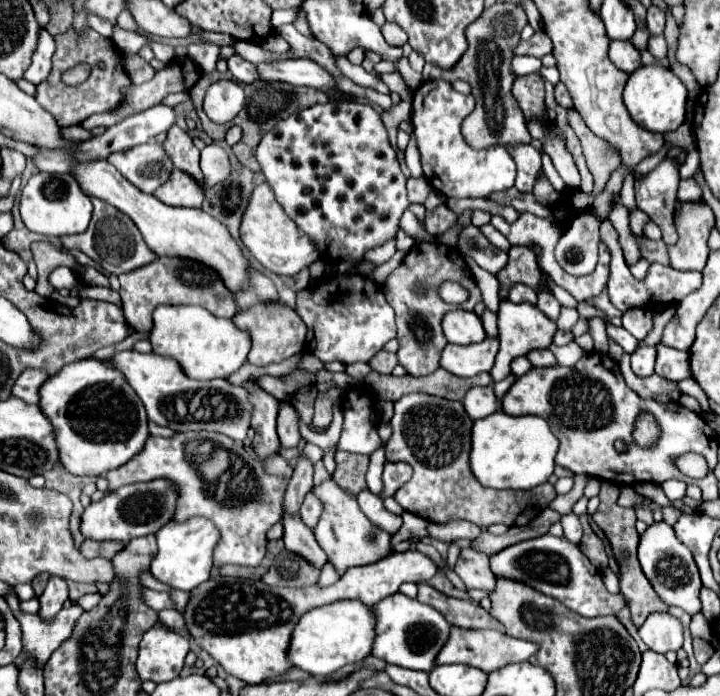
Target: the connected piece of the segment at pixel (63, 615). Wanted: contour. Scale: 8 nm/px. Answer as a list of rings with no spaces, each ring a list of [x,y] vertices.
[[[8,595],[6,597],[14,617],[20,621],[22,625],[22,633],[24,633],[24,649],[20,653],[20,657],[16,659],[16,667],[20,667],[20,661],[24,657],[24,653],[30,653],[32,657],[38,659],[38,663],[48,661],[50,653],[54,649],[58,649],[58,645],[70,635],[70,629],[74,627],[74,621],[78,621],[78,617],[82,615],[82,607],[78,607],[76,603],[70,609],[62,609],[58,613],[58,617],[54,617],[54,621],[42,621],[38,615],[28,615],[22,613],[18,607],[18,597]]]

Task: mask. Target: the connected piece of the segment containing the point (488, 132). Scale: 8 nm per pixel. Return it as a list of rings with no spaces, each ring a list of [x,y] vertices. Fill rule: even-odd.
[[[492,5],[484,9],[482,17],[474,21],[466,29],[466,39],[468,39],[468,49],[460,57],[460,61],[452,69],[440,69],[436,65],[426,63],[422,77],[424,81],[456,81],[462,79],[472,85],[472,97],[476,99],[476,109],[464,119],[462,123],[462,135],[466,143],[474,149],[484,149],[492,145],[528,145],[532,141],[528,129],[526,129],[526,119],[522,115],[522,109],[514,101],[510,89],[514,75],[510,71],[510,59],[512,59],[512,49],[520,41],[520,31],[526,25],[526,13],[514,5]]]

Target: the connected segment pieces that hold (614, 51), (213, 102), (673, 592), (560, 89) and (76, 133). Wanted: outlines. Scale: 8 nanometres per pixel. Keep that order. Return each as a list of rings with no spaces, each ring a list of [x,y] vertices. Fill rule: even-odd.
[[[612,41],[610,43],[610,61],[626,73],[632,73],[642,65],[640,51],[630,41]]]
[[[218,81],[210,85],[204,97],[204,113],[214,123],[230,123],[242,109],[244,87],[236,81]]]
[[[664,521],[654,523],[642,533],[640,545],[638,545],[638,561],[642,565],[646,579],[654,587],[656,595],[662,597],[664,603],[678,605],[678,607],[686,609],[690,615],[700,611],[700,597],[698,595],[702,589],[702,581],[698,575],[698,567],[692,559],[690,549],[676,539],[674,529],[668,523],[664,523]]]
[[[562,83],[554,85],[554,99],[556,99],[556,103],[562,105],[562,107],[572,107],[572,97],[570,97],[566,85],[562,85]]]
[[[80,125],[78,127],[62,127],[60,133],[62,133],[62,139],[66,139],[66,141],[84,141],[84,139],[92,137],[92,133],[82,129]]]

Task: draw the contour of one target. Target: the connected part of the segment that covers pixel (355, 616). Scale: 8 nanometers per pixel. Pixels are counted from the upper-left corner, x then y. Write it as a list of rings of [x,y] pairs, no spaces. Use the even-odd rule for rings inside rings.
[[[336,601],[330,605],[316,607],[300,617],[292,631],[286,657],[294,667],[302,671],[308,671],[310,675],[316,677],[326,677],[344,665],[358,663],[364,657],[368,657],[372,649],[372,639],[374,639],[372,607],[362,605],[360,601]]]

